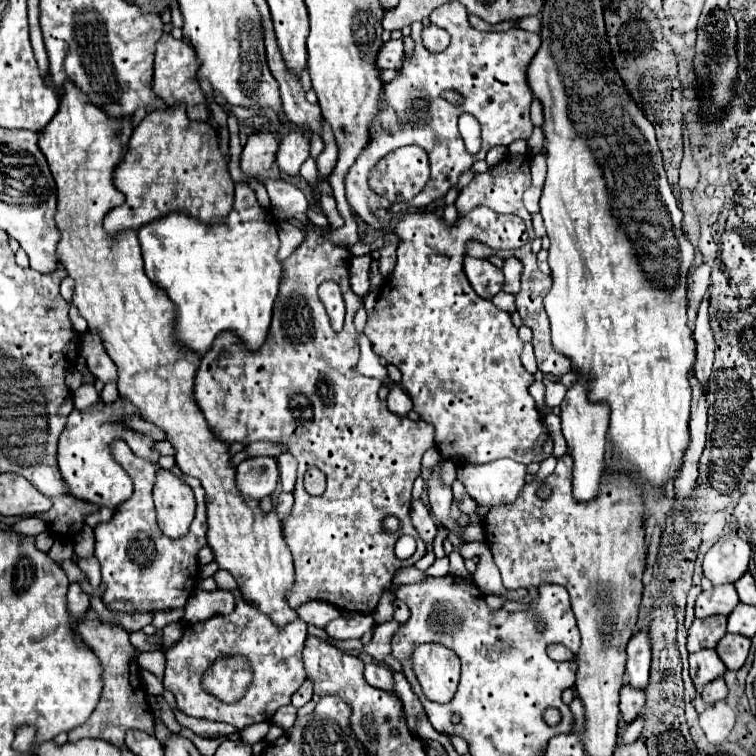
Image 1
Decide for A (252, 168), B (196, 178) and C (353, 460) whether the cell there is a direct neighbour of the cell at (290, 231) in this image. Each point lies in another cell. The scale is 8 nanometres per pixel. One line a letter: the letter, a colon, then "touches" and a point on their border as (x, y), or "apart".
A: apart
B: apart
C: touches (298, 245)

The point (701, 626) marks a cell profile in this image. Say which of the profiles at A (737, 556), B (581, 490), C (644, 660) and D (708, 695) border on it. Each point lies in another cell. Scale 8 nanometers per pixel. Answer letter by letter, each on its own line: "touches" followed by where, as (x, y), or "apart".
A: apart
B: apart
C: apart
D: apart

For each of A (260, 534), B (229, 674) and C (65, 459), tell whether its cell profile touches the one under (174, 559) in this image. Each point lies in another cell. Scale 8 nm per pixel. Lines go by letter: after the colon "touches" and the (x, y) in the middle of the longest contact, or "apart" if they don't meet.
A: touches (204, 497)
B: apart
C: touches (125, 468)

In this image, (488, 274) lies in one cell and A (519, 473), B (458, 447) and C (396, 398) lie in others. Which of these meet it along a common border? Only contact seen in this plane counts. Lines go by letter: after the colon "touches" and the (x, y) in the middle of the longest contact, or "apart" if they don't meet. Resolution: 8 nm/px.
A: apart
B: touches (470, 283)
C: apart

